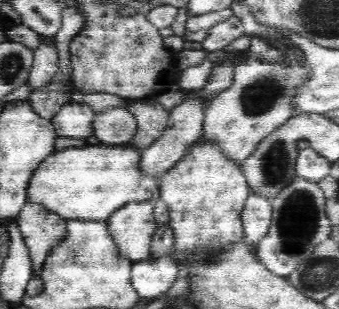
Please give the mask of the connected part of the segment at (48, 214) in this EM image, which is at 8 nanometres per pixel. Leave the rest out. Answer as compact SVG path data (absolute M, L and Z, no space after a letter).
M31 196L21 206L17 217L24 244L29 249L32 278L40 278L50 245L65 232L66 218L48 208L48 205L32 200Z

